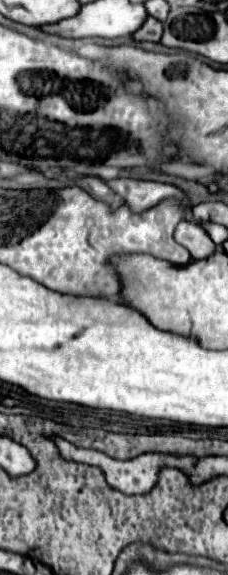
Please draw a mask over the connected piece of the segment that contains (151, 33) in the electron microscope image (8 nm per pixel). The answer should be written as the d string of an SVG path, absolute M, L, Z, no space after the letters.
M153 16L147 18L147 22L135 32L135 40L141 42L141 40L149 40L149 42L159 42L163 36L163 22L155 20Z

